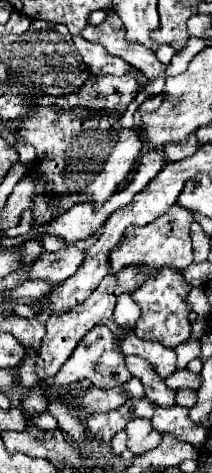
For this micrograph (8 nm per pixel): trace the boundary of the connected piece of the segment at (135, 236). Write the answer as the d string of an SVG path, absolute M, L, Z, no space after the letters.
M172 206L166 214L156 218L154 222L146 226L134 226L130 224L130 236L124 236L114 250L110 250L110 274L120 272L128 264L144 264L152 270L168 266L176 270L184 270L188 264L192 264L192 242L190 242L190 214L182 210L180 206Z

